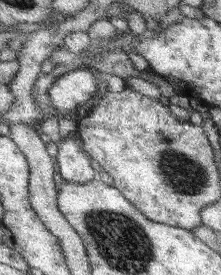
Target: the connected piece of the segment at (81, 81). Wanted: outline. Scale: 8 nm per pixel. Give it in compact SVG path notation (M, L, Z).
M86 66L72 69L56 77L49 88L47 98L61 114L66 117L80 105L91 100L93 92L99 90L97 76Z

